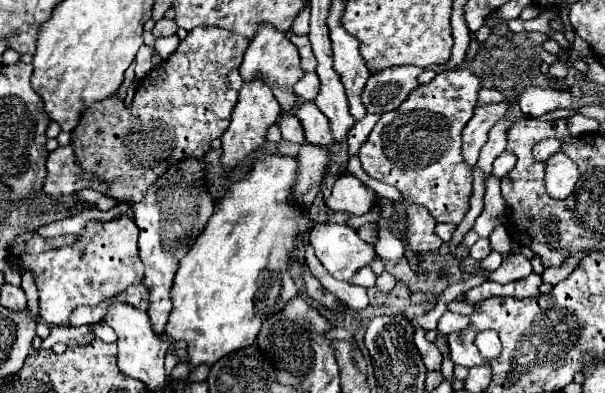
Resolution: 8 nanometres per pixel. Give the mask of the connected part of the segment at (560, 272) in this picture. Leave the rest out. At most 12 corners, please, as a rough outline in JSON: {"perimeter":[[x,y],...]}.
{"perimeter":[[572,255],[562,267],[546,268],[544,283],[557,285],[568,277],[584,255]]}

